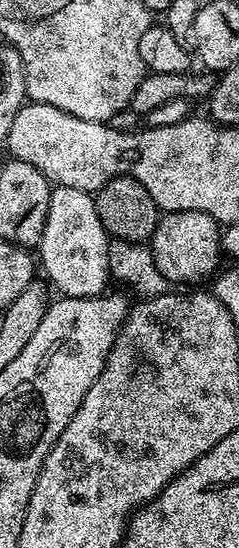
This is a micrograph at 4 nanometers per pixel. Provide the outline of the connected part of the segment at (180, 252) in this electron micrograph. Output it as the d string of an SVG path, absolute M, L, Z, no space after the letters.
M171 211L159 218L154 236L148 240L148 248L154 255L156 269L171 284L198 285L201 279L209 280L219 270L220 225L203 211Z

